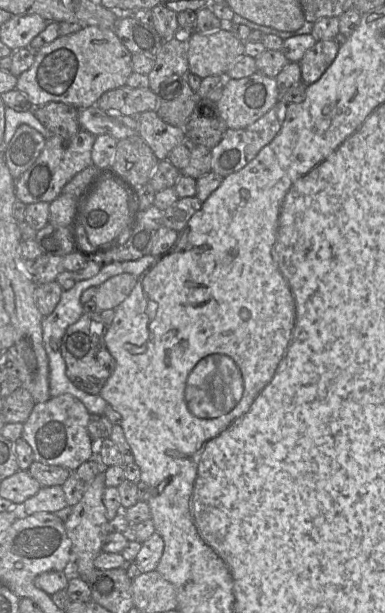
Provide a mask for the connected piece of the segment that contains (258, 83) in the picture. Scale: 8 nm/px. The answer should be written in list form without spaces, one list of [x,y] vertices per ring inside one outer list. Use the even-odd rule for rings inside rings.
[[[255,72],[244,78],[225,79],[217,107],[228,129],[241,129],[253,124],[277,102],[276,79]]]

